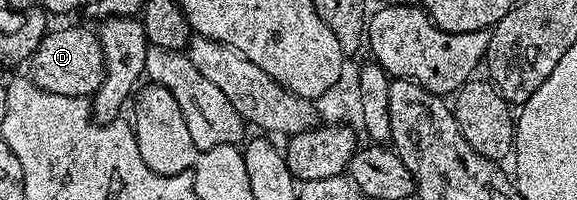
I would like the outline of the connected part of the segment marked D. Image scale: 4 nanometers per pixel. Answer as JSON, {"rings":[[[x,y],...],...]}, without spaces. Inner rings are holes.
{"rings":[[[58,28],[47,31],[28,61],[28,78],[40,90],[65,96],[93,97],[106,73],[104,50],[97,35],[86,28]]]}

